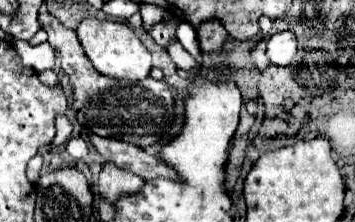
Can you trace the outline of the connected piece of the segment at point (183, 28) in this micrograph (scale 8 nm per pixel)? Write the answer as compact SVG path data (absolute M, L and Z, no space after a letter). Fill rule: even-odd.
M182 22L180 26L178 26L178 32L176 32L176 38L178 38L178 42L196 58L196 62L200 64L200 48L198 48L198 40L196 40L196 32L194 32L194 28L190 26L190 24L186 24L186 22Z

